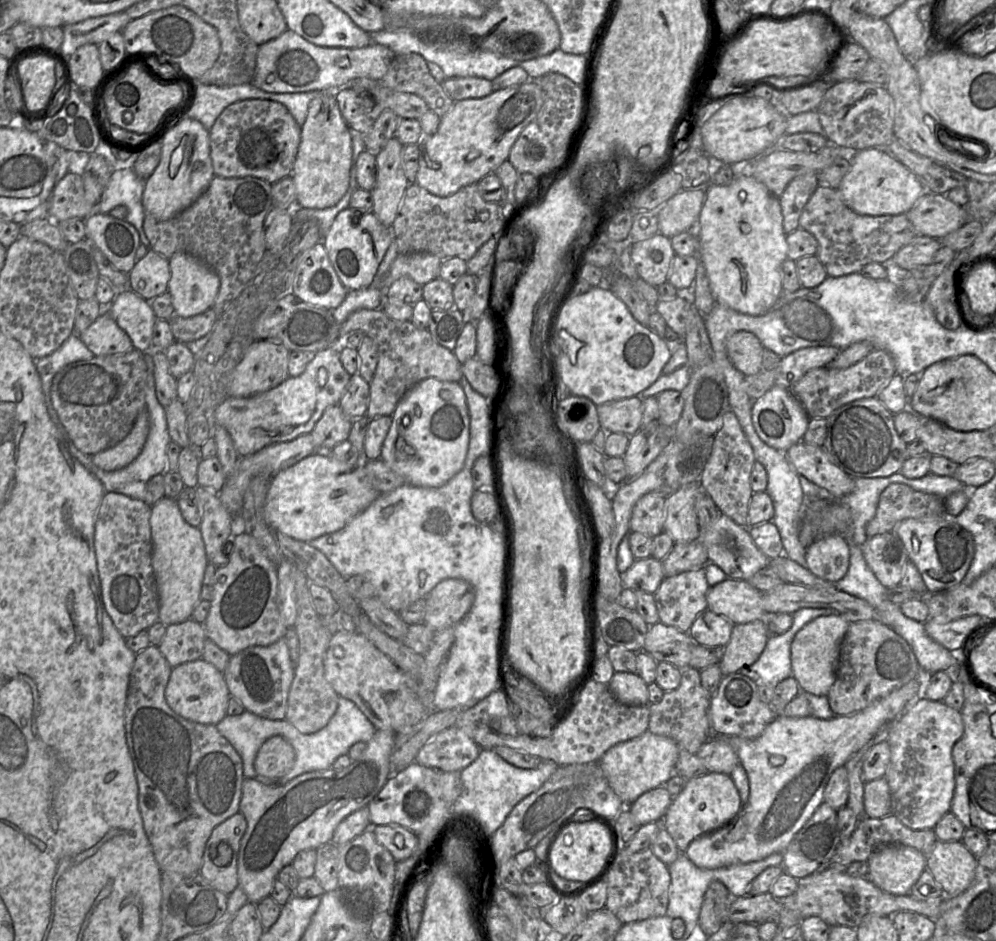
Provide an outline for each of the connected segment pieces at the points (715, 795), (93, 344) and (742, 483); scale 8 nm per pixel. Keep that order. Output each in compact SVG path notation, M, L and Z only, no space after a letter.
M707 773L687 780L683 791L673 798L667 809L662 819L662 827L673 838L680 852L685 852L689 844L696 838L731 822L742 807L739 792L730 775Z
M105 308L85 331L77 335L95 356L123 354L134 348L130 337Z
M730 409L723 416L722 427L714 435L712 453L700 477L700 486L709 494L720 513L748 529L748 506L753 494L750 475L755 461L752 446Z

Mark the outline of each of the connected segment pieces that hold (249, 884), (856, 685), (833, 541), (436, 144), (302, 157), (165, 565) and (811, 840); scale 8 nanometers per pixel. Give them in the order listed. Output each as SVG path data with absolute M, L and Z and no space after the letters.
M377 730L367 743L363 754L343 770L329 768L301 774L283 786L270 786L258 778L245 778L242 784L240 812L244 815L247 828L241 839L238 852L238 886L246 894L248 901L257 904L270 896L279 872L292 864L295 856L307 849L317 850L332 840L337 826L347 816L366 807L383 788L392 775L390 756L394 747L395 733Z
M876 620L851 622L842 640L836 679L827 698L835 716L865 709L920 675L917 658L907 641Z
M840 533L820 536L805 551L806 568L815 576L832 583L848 571L850 547Z
M530 79L523 84L495 89L484 98L454 101L449 111L440 119L437 131L423 136L419 141L419 168L415 183L430 193L447 197L464 186L477 184L484 176L493 173L505 160L521 131L536 118L543 104L541 88Z
M335 91L320 92L320 95L311 101L306 121L301 127L301 141L291 174L296 186L296 202L300 207L312 209L332 207L344 196L350 183L353 153L350 127L340 112Z
M163 497L151 506L150 528L152 539L152 568L159 599L159 621L166 626L192 618L196 604L201 600L201 587L208 559L199 527L188 524L179 509L176 499Z
M823 802L784 850L782 861L784 872L799 880L828 867L839 843L837 810Z

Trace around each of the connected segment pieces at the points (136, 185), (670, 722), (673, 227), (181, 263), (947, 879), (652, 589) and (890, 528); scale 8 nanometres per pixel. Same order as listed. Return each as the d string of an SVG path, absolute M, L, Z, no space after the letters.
M133 167L117 169L111 174L99 203L93 206L93 212L108 214L116 206L125 206L127 208L125 221L136 228L140 243L150 247L143 229L145 217L142 204L143 191L144 180L135 174Z
M686 667L681 670L682 677L677 689L664 692L660 702L649 704L650 717L648 731L675 741L679 759L696 755L700 747L711 737L709 721L710 698L701 685L700 670Z
M705 189L680 190L656 211L658 233L672 238L695 229L705 198Z
M186 253L173 254L168 263L170 280L167 292L171 296L174 315L187 318L210 309L220 287L218 275Z
M938 840L930 854L926 856L926 864L926 869L942 887L944 896L957 896L973 883L977 868L977 857L962 841Z
M653 557L636 559L633 565L621 573L624 588L644 590L654 594L664 579L662 561Z
M890 484L881 493L874 518L866 526L869 537L894 532L897 523L905 519L921 519L927 517L945 516L945 499L934 494L916 491L905 484Z

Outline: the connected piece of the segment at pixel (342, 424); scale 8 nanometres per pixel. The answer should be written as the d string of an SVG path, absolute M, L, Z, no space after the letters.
M339 404L329 406L311 431L316 452L330 452L337 444L347 440L352 427L352 420L342 411Z

